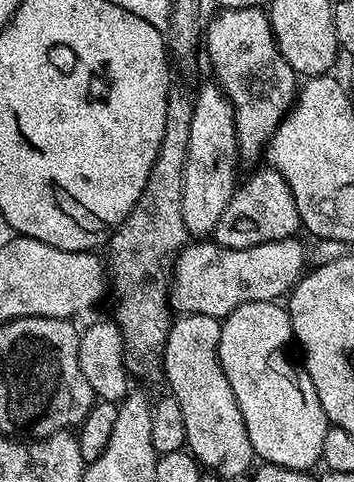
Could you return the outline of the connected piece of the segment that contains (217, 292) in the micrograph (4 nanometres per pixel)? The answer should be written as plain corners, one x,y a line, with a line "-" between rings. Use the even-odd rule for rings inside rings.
293,236
237,250
218,246
212,240
200,240
185,246
177,254
170,271
169,307
180,316
201,314
223,320
242,304
283,299
304,277
310,262
309,251
306,248
304,251
298,239

